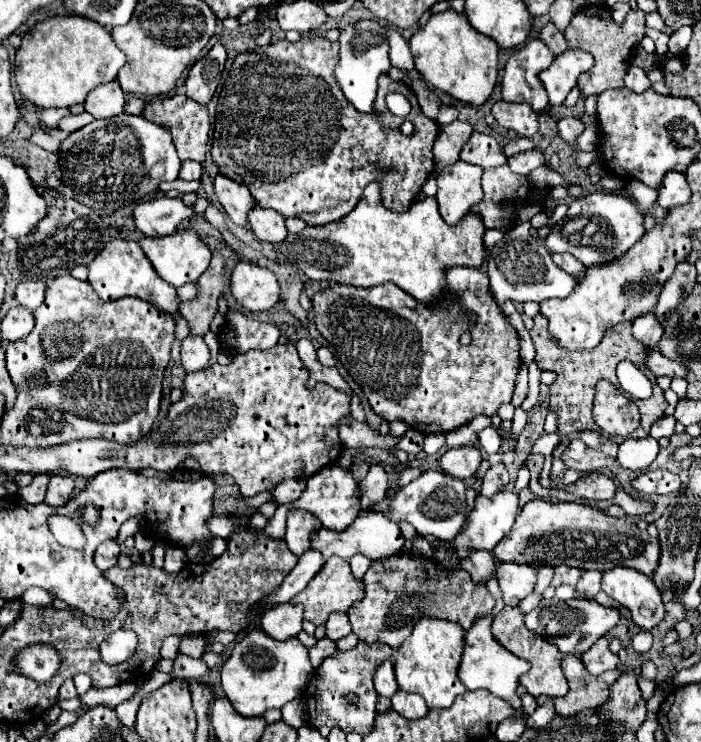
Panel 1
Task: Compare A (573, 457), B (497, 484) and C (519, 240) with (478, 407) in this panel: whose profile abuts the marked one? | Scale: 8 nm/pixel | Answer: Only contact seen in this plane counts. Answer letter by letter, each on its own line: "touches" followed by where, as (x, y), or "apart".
A: apart
B: apart
C: touches (490, 290)

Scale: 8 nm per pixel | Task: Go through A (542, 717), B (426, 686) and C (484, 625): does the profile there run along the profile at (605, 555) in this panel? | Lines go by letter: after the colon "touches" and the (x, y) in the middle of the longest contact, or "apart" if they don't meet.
A: apart
B: apart
C: apart

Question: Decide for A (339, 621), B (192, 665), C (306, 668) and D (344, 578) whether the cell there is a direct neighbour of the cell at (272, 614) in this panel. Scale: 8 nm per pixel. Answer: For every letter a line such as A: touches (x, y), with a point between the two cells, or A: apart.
A: apart
B: apart
C: touches (272, 637)
D: touches (301, 607)

